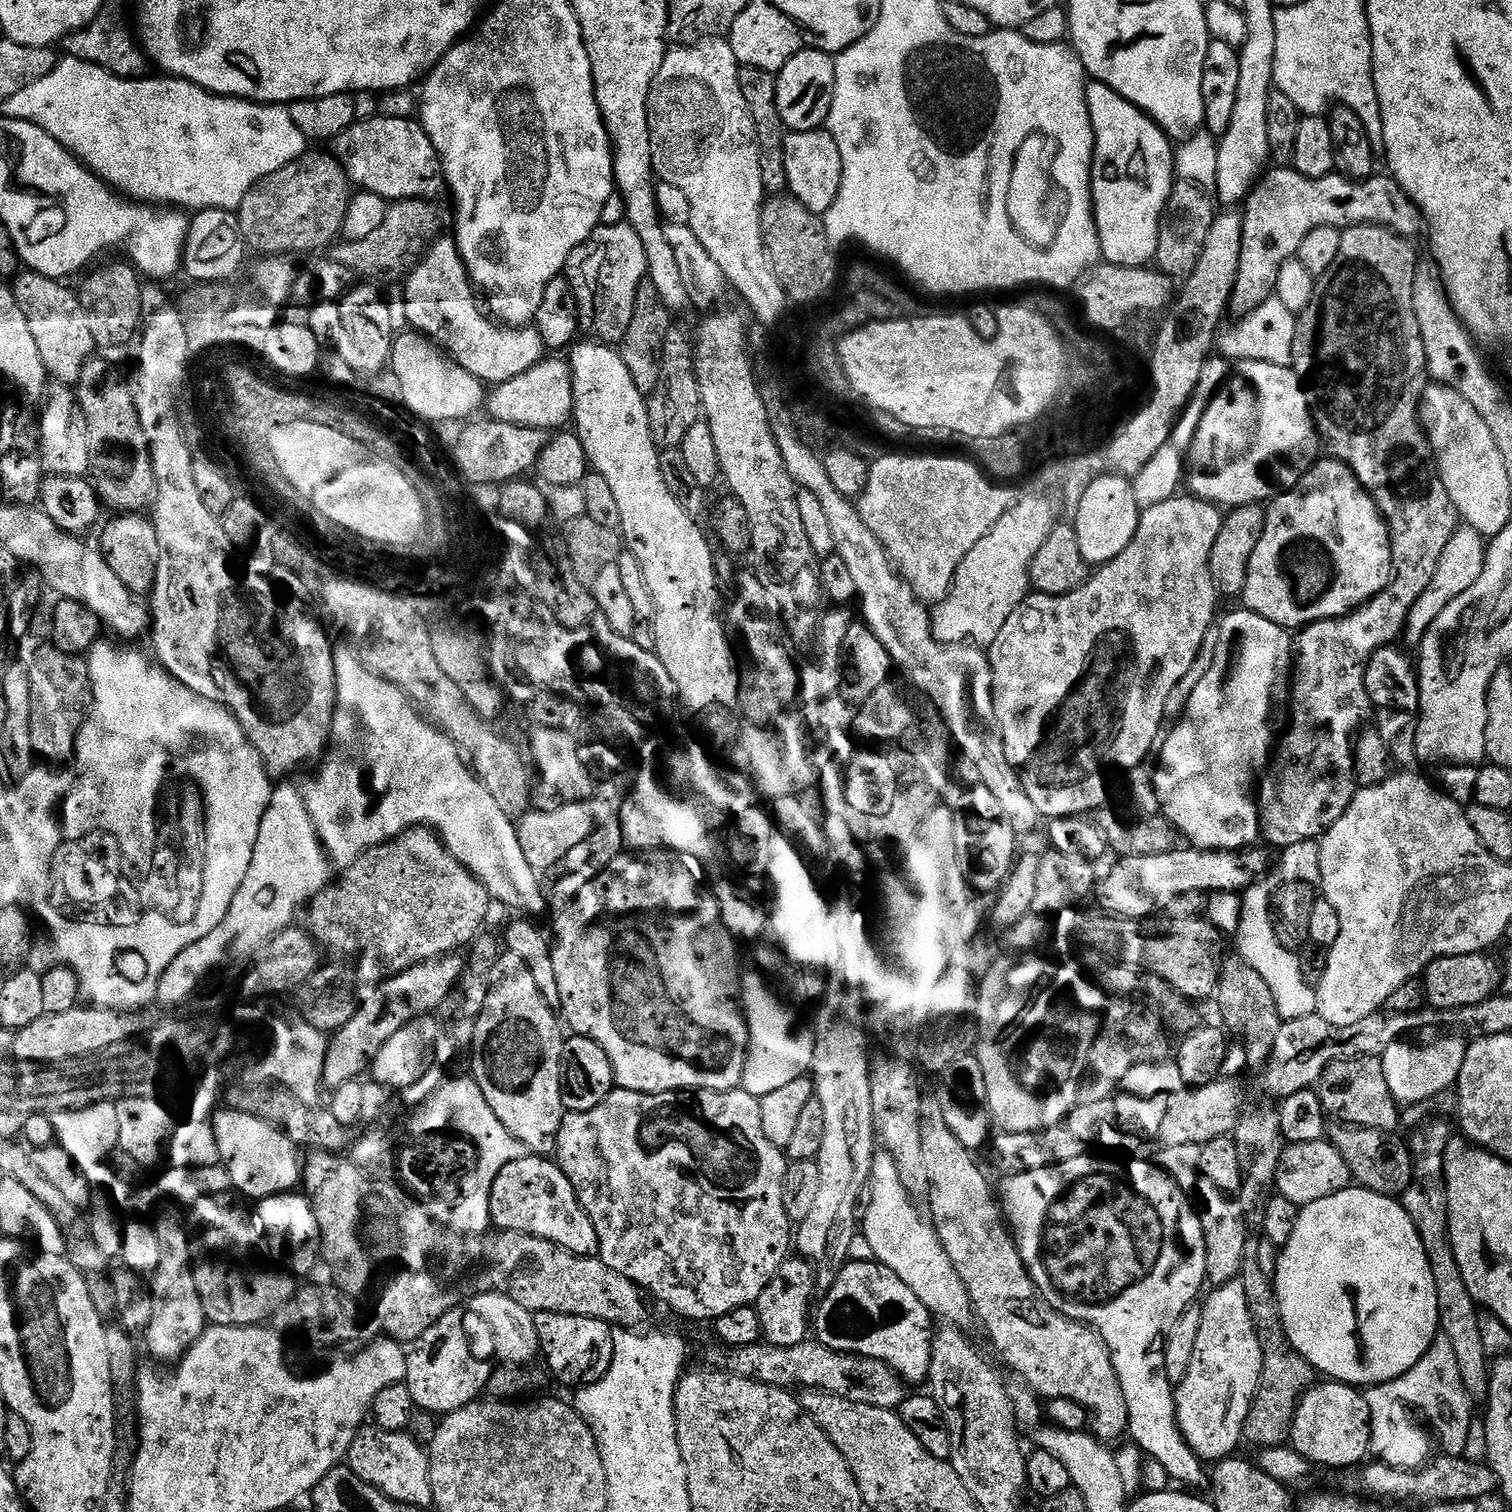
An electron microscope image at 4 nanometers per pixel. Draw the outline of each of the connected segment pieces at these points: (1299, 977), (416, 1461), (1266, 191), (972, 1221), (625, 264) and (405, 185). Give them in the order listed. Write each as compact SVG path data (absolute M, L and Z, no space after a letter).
M1316 840L1298 842L1298 846L1283 849L1279 856L1280 861L1277 864L1275 861L1270 874L1245 888L1242 896L1236 892L1211 893L1204 914L1223 935L1228 936L1236 931L1236 944L1240 947L1239 959L1254 966L1254 970L1262 974L1266 986L1270 986L1270 994L1274 994L1281 1021L1286 1021L1316 1015L1316 990L1302 974L1297 953L1278 942L1278 934L1272 925L1272 893L1280 885L1295 880L1303 884L1319 885L1322 878L1322 862L1320 845Z
M365 1426L354 1438L346 1457L346 1467L354 1470L362 1482L374 1486L386 1498L416 1506L421 1510L433 1507L434 1490L430 1486L430 1462L425 1445L419 1444L408 1432L391 1432Z
M1272 166L1256 181L1255 187L1242 204L1244 225L1242 226L1242 258L1238 258L1238 278L1232 291L1231 311L1237 317L1247 316L1259 304L1273 299L1278 282L1278 274L1286 261L1299 253L1302 242L1311 232L1319 228L1339 228L1341 230L1354 224L1380 224L1390 228L1397 236L1416 238L1420 227L1426 221L1420 214L1420 208L1402 190L1402 186L1391 175L1373 174L1365 180L1348 179L1341 174L1323 176L1322 178L1307 177L1291 166Z
M921 1095L920 1133L922 1159L926 1166L926 1178L930 1182L926 1201L930 1223L936 1229L940 1244L946 1250L950 1262L954 1262L958 1278L962 1278L970 1294L975 1319L988 1331L988 1340L1000 1355L999 1363L1008 1364L1009 1370L1017 1372L1028 1383L1025 1385L1045 1401L1078 1402L1078 1406L1088 1412L1090 1431L1097 1440L1123 1441L1128 1430L1126 1394L1122 1394L1122 1386L1118 1382L1118 1374L1114 1370L1114 1362L1106 1342L1096 1333L1095 1328L1066 1318L1042 1299L1022 1262L1020 1251L1016 1249L1016 1241L1004 1219L997 1193L988 1185L983 1170L976 1165L976 1160L972 1157L975 1156L973 1149L962 1146L962 1142L958 1142L954 1135L954 1130L950 1130L946 1123L946 1114L942 1114L941 1097Z
M626 222L596 228L590 234L590 238L578 245L570 254L566 275L570 286L574 286L574 298L578 298L580 332L593 340L599 340L601 344L619 345L626 330L630 330L630 318L634 318L634 302L638 298L640 283L648 275L646 250L642 250L642 238L638 238L638 234L634 234L634 230Z
M373 114L370 118L357 119L334 138L332 148L355 187L378 194L389 202L434 200L442 190L445 191L446 181L437 151L434 150L423 124L413 117L386 117Z

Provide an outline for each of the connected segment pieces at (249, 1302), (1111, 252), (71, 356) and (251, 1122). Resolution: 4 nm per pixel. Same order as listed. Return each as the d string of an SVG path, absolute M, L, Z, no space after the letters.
M218 1192L191 1205L190 1212L200 1227L194 1271L205 1321L209 1325L250 1328L271 1321L276 1312L290 1302L298 1284L287 1271L275 1272L260 1261L260 1252L252 1241L253 1221L250 1216L248 1221L247 1214L236 1205L235 1199L237 1197L228 1192Z
M1089 83L1086 106L1090 110L1090 122L1096 143L1092 166L1092 208L1096 216L1101 257L1114 266L1145 267L1149 262L1155 261L1160 220L1164 217L1172 188L1178 183L1176 156L1172 153L1173 141L1156 121L1150 119L1138 106L1134 106L1134 102L1110 90L1110 86Z
M24 270L16 278L16 281L11 281L10 287L18 306L22 306L22 314L26 314L26 322L30 322L30 334L34 334L38 354L42 354L42 366L46 366L53 381L75 385L82 374L82 366L93 359L95 352L92 351L98 348L90 331L90 317L86 310L82 310L79 295L73 289L71 292L67 283L51 280L37 272Z
M221 1107L212 1117L211 1126L217 1139L221 1155L220 1164L230 1174L232 1188L241 1197L249 1196L252 1202L265 1200L267 1196L277 1196L280 1192L293 1191L302 1180L302 1152L298 1145L284 1132L279 1132L275 1124L266 1122L254 1114L240 1112L236 1108Z

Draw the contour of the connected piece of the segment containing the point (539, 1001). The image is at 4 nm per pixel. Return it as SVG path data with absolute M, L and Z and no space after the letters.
M505 951L497 960L491 978L486 1006L482 1006L482 1014L474 1030L470 1075L478 1082L478 1086L482 1086L482 1094L486 1102L490 1102L490 1110L494 1110L500 1127L505 1128L515 1140L522 1142L529 1153L548 1158L555 1153L556 1135L566 1111L564 1085L560 1075L566 1032L557 1013L548 1005L546 998L542 998L542 990L538 990L534 974L530 974L530 966L526 966L518 954Z

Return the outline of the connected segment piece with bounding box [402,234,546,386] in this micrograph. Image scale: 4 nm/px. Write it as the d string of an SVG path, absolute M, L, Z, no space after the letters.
M441 235L428 247L423 260L408 273L402 287L408 324L440 345L485 385L510 382L510 378L526 374L530 366L545 359L546 349L535 327L509 326L489 315L451 235Z

